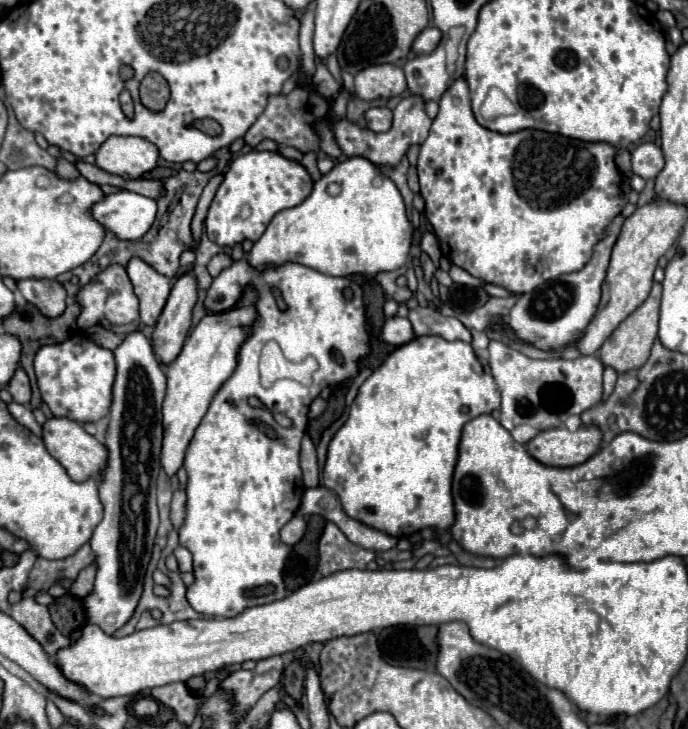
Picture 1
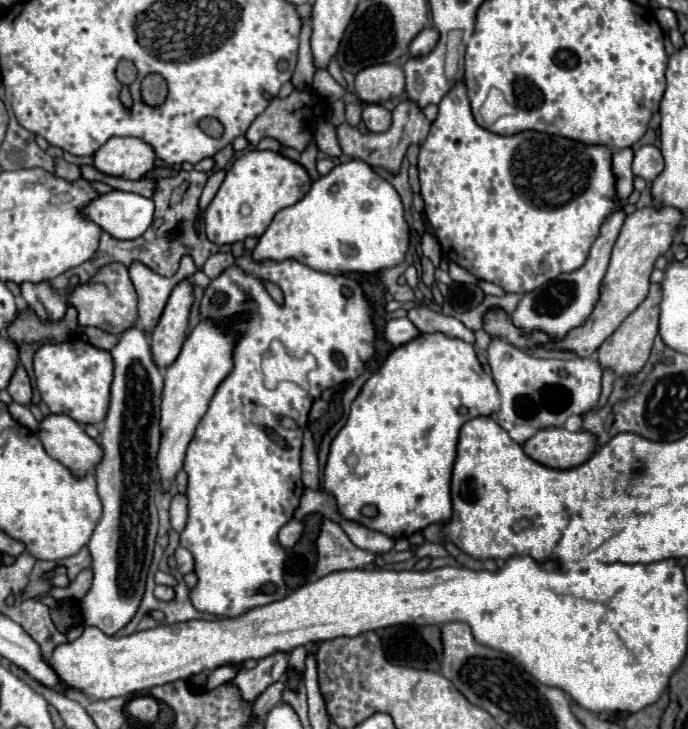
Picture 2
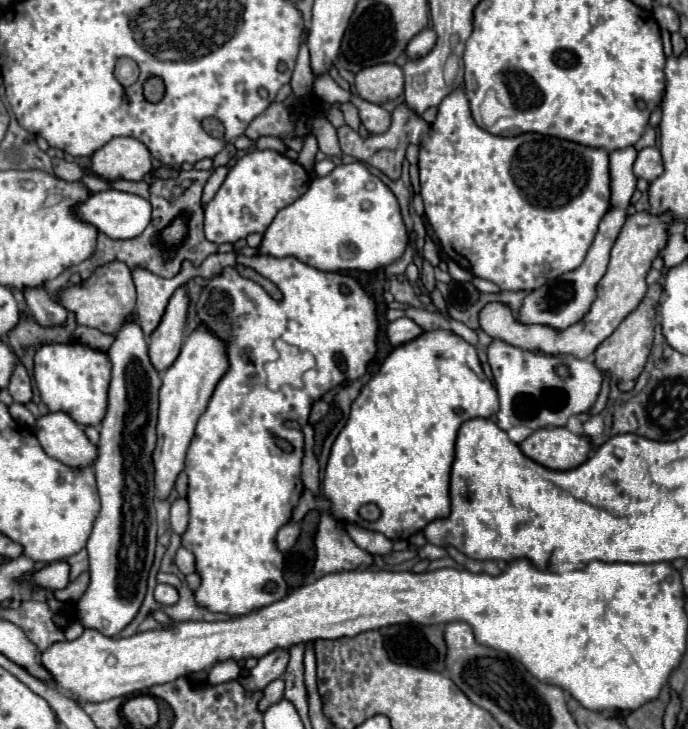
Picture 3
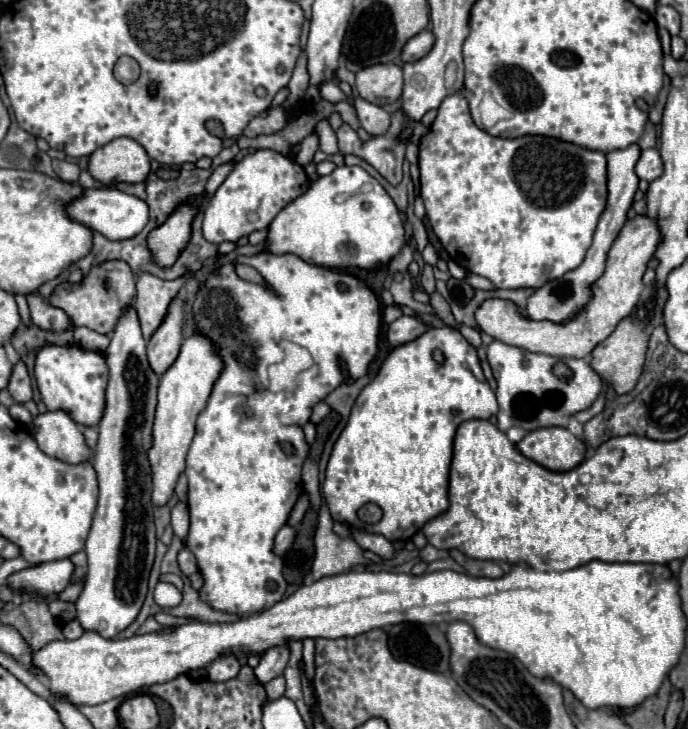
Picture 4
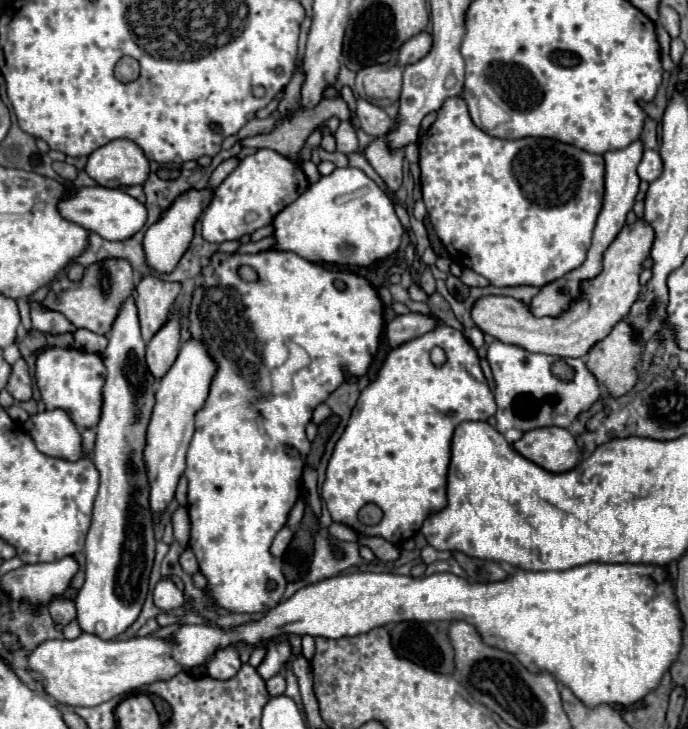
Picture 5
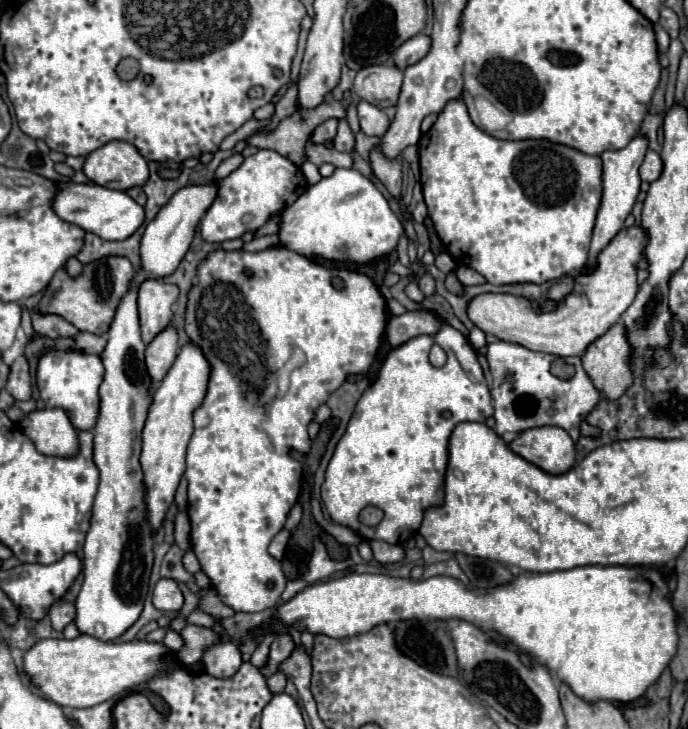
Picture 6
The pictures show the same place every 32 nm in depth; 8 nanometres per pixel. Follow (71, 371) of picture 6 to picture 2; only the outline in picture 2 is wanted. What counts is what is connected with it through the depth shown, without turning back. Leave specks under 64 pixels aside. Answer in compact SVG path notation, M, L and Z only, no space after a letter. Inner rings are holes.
M74 338L62 344L44 344L34 356L36 386L52 414L66 414L78 424L98 424L108 410L108 384L112 382L112 356Z

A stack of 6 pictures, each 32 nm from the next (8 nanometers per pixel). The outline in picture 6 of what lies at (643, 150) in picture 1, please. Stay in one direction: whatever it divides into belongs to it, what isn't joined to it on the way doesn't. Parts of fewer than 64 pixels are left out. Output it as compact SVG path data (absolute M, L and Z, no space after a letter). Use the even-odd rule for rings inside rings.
M650 150L640 166L640 178L646 182L654 182L660 178L660 174L662 174L662 158L654 150Z

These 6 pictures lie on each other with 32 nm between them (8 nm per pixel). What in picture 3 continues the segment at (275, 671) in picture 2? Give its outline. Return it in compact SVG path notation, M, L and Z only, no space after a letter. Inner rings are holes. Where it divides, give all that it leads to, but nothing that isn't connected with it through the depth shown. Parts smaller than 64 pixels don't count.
M276 648L272 652L268 652L266 656L262 656L258 660L258 666L250 670L250 676L240 680L248 692L256 690L256 688L266 688L268 682L276 680L276 678L282 678L284 670L286 670L286 664L288 664L288 650L284 648Z

